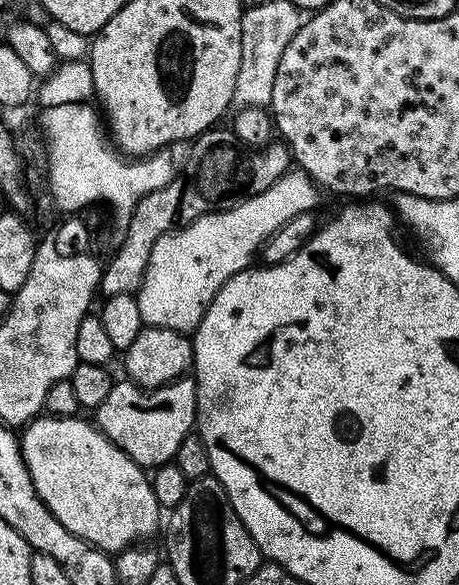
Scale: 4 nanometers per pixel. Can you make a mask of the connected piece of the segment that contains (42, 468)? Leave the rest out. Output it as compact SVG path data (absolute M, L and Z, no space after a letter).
M39 416L29 423L21 431L20 445L22 448L22 459L26 462L26 467L30 473L32 484L38 493L38 499L46 505L48 509L56 516L56 520L60 520L60 524L64 524L64 528L68 528L68 532L72 532L76 536L80 536L85 542L91 542L93 546L107 552L117 552L126 549L127 546L133 546L139 540L146 540L150 533L158 526L158 514L160 515L160 507L156 496L150 487L150 478L147 471L134 463L125 452L116 444L112 444L112 440L108 440L106 435L98 429L93 421L85 422L82 416L72 418L55 418L53 416Z

